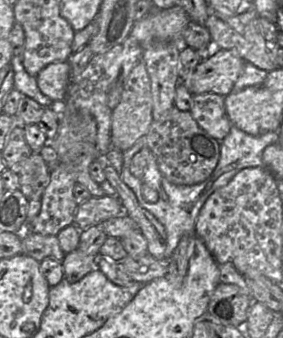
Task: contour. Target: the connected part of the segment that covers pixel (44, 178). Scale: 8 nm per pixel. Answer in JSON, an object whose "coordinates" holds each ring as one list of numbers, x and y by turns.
{"coordinates":[[33,152,19,173,20,189,28,200,42,198,50,182,50,170,40,153]]}

